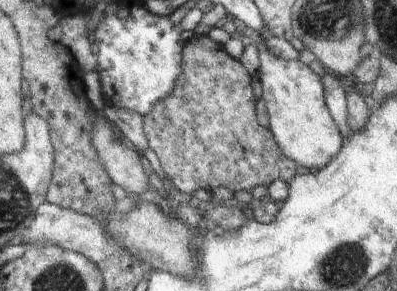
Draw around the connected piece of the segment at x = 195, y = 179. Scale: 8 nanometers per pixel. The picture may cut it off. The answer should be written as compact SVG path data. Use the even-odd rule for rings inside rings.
M195 34L185 43L181 51L181 77L187 79L185 93L175 91L163 99L161 105L155 103L150 111L143 115L143 133L149 148L157 159L167 177L167 185L173 185L181 193L192 194L196 189L212 191L214 188L228 188L234 193L256 185L270 186L277 179L289 183L300 168L288 158L275 142L274 136L259 125L256 117L256 98L251 85L251 77L239 60L231 58L224 47L208 36Z

